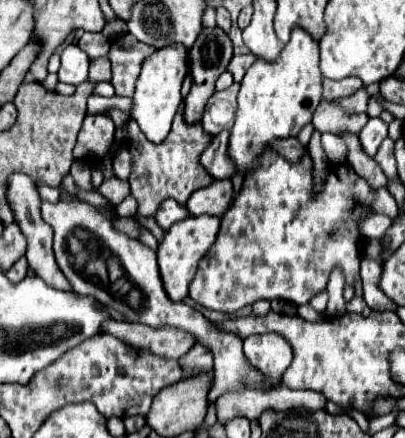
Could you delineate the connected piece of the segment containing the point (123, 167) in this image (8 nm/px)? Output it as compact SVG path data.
M121 148L113 159L113 169L116 176L128 179L131 174L132 158L127 148Z

